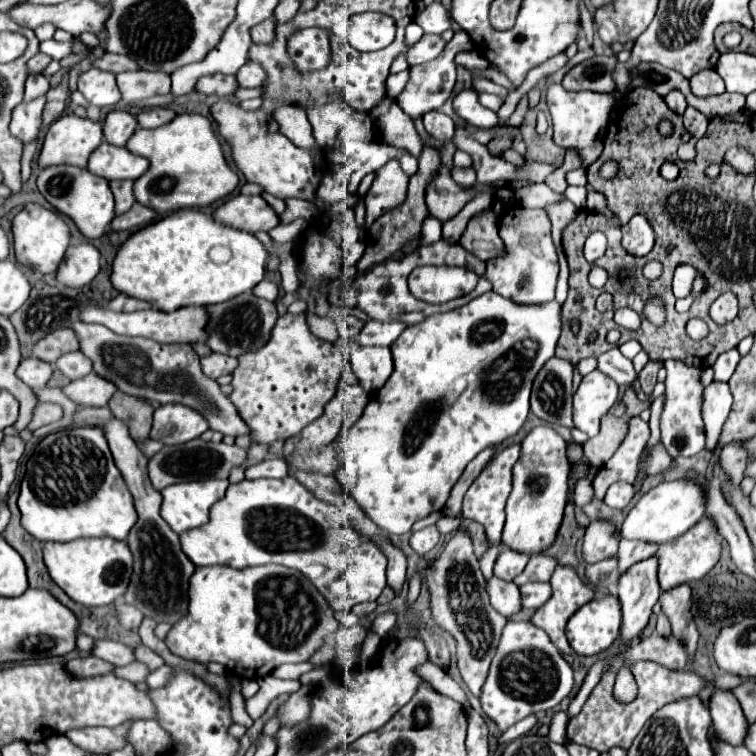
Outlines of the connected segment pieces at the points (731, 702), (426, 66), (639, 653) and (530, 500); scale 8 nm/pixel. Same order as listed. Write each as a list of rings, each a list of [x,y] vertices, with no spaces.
[[[716,688],[710,698],[710,716],[720,740],[740,746],[744,744],[744,736],[748,732],[748,722],[742,714],[740,702],[728,688]]]
[[[458,30],[458,32],[454,34],[454,38],[446,44],[444,52],[442,52],[436,60],[430,60],[430,62],[424,62],[424,64],[420,64],[420,66],[412,66],[412,68],[410,68],[410,78],[408,78],[404,90],[396,96],[396,102],[398,102],[398,106],[404,110],[404,114],[410,116],[412,122],[416,122],[416,120],[418,120],[420,116],[424,116],[426,112],[440,108],[440,106],[448,100],[448,96],[452,94],[457,79],[454,56],[456,56],[458,52],[462,52],[462,50],[464,50],[464,52],[470,52],[470,50],[474,50],[474,44],[472,44],[470,36],[468,36],[464,30]]]
[[[652,634],[640,642],[636,642],[628,652],[626,652],[626,660],[654,660],[666,668],[672,670],[682,670],[688,662],[688,652],[684,652],[684,644],[680,644],[680,640],[676,640],[674,634],[670,634],[668,638],[660,636],[660,634]]]
[[[550,426],[532,428],[522,440],[520,460],[512,468],[512,492],[506,502],[506,524],[502,532],[502,542],[508,548],[534,556],[552,546],[566,506],[568,470],[570,462],[564,438]]]

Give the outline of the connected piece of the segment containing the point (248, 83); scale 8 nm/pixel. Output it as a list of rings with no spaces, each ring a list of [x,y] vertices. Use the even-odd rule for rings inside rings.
[[[248,60],[240,68],[240,72],[236,74],[236,78],[238,78],[240,86],[244,86],[244,88],[256,88],[256,86],[262,86],[266,82],[266,72],[264,72],[264,68],[258,62]]]

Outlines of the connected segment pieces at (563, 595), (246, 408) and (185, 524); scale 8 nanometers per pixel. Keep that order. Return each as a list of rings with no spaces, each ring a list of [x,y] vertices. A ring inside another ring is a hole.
[[[558,566],[550,582],[552,598],[532,614],[530,622],[542,628],[562,654],[570,654],[572,648],[566,640],[564,626],[580,606],[594,598],[594,590],[580,580],[572,566]]]
[[[290,312],[278,318],[272,330],[272,338],[266,346],[262,346],[256,352],[246,352],[238,360],[240,364],[232,374],[234,392],[230,394],[230,400],[238,408],[244,422],[252,428],[252,440],[264,444],[296,436],[304,426],[322,416],[326,402],[330,402],[332,396],[336,394],[336,386],[344,364],[344,356],[336,350],[334,344],[324,342],[310,332],[304,314],[290,314]]]
[[[228,480],[172,484],[160,492],[162,494],[160,516],[176,534],[202,526],[208,522],[210,506],[224,496],[228,484],[230,484]]]

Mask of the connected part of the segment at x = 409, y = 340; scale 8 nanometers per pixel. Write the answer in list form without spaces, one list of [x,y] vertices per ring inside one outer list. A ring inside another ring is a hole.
[[[486,292],[474,300],[470,300],[468,304],[444,312],[444,314],[432,314],[428,316],[424,322],[414,324],[410,328],[406,328],[398,340],[390,346],[392,348],[392,356],[394,356],[394,372],[388,378],[388,382],[370,398],[364,414],[360,416],[360,420],[350,428],[348,440],[346,440],[346,474],[348,474],[348,492],[350,496],[362,506],[362,510],[366,512],[366,516],[384,532],[388,534],[406,534],[410,532],[410,526],[420,520],[426,518],[432,512],[440,512],[450,496],[452,486],[458,482],[458,478],[462,476],[466,464],[484,448],[494,446],[496,442],[504,442],[506,438],[514,436],[524,420],[530,412],[530,395],[536,372],[542,368],[544,360],[550,360],[554,356],[554,348],[557,346],[558,336],[560,336],[560,312],[562,312],[562,304],[556,304],[556,300],[540,304],[540,306],[526,306],[526,304],[516,304],[512,300],[506,300],[502,296],[498,296],[496,292]]]

